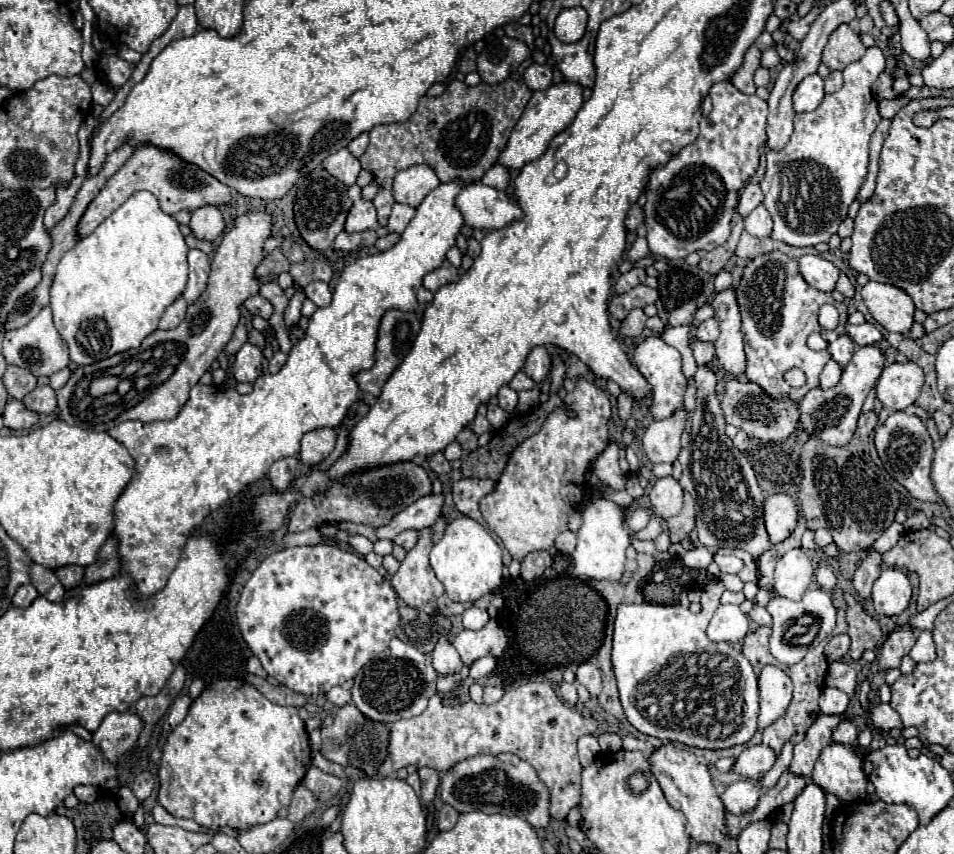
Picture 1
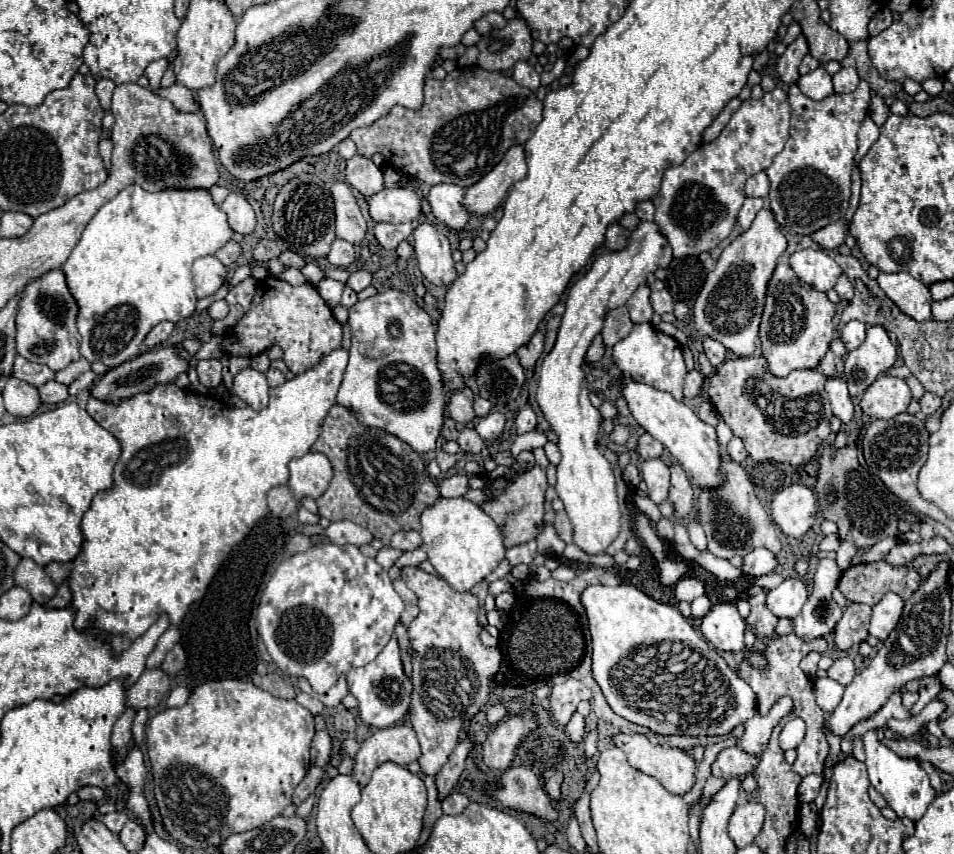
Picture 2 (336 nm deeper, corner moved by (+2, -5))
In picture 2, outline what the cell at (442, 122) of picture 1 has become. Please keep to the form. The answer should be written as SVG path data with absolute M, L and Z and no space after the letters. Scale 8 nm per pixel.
M478 66L472 68L456 68L442 82L434 78L426 78L424 84L424 108L414 112L396 106L388 116L376 120L372 126L358 128L350 134L354 140L358 154L364 158L372 158L374 154L382 154L384 166L392 166L406 176L412 176L430 186L450 182L462 188L476 184L482 176L486 176L498 160L502 160L504 152L514 144L524 144L534 128L542 122L542 102L536 94L520 84L516 84L510 76L500 72L486 72Z

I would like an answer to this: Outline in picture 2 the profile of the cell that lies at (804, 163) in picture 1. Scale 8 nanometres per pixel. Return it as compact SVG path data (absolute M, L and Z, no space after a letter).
M860 80L858 88L850 94L830 94L828 98L816 102L806 98L796 84L790 86L788 90L788 102L790 102L790 138L784 146L784 150L774 158L772 166L766 170L770 178L770 194L768 194L768 204L770 210L776 218L776 222L784 228L790 230L798 236L810 236L818 230L822 230L828 224L838 222L848 208L850 200L850 174L854 168L854 156L858 150L858 140L856 134L860 130L862 120L868 114L870 106L870 86L866 80Z

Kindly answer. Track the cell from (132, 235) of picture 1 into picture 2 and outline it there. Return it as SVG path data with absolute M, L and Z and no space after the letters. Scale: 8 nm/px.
M128 186L116 198L106 202L88 222L80 242L62 266L66 284L78 306L76 328L82 336L80 354L88 362L102 362L106 368L120 366L140 354L144 336L158 322L180 322L192 316L198 300L194 296L190 268L196 258L220 250L232 234L234 232L226 224L226 214L214 206L208 190L166 190L152 194L138 186Z

